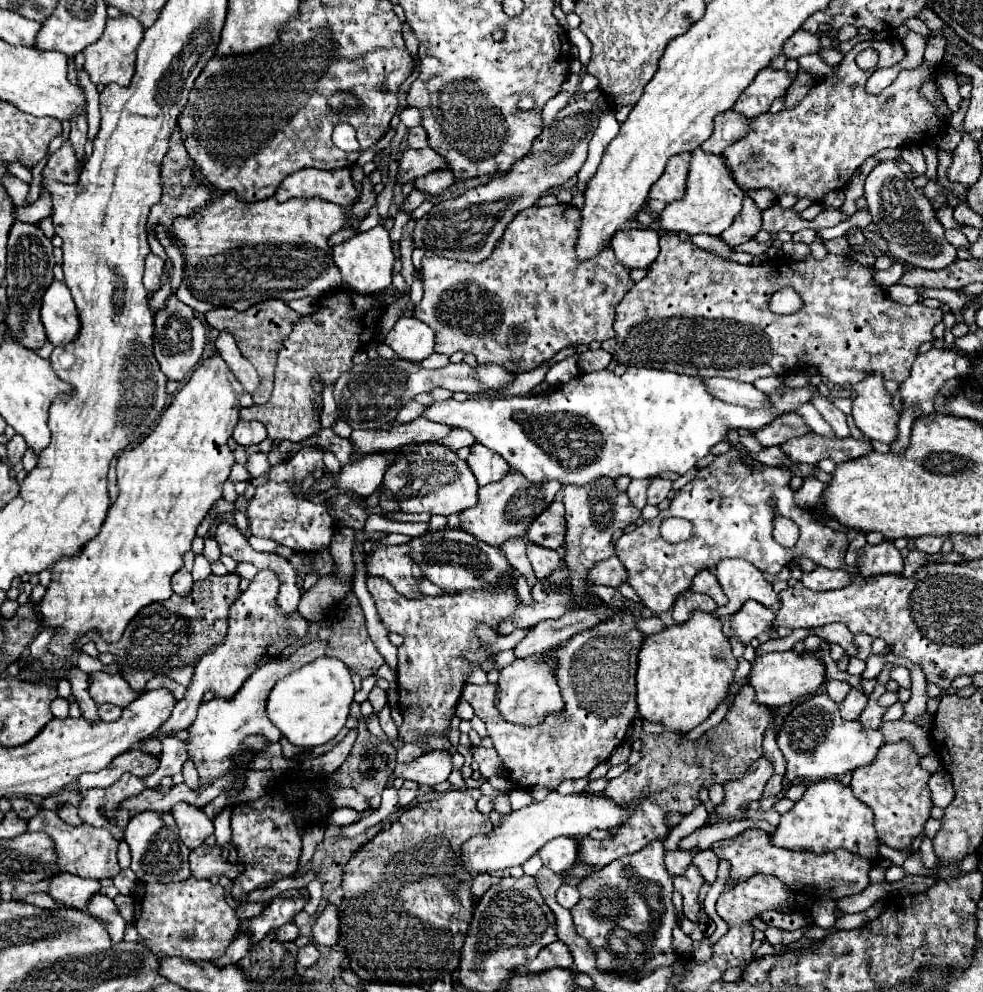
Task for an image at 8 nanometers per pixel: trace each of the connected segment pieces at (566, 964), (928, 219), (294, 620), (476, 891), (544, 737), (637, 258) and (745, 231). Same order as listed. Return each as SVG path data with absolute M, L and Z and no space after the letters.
M552 942L550 946L542 948L542 952L532 960L532 974L538 976L554 966L560 968L570 968L574 964L572 952L564 942Z
M882 162L870 172L864 196L868 200L872 222L878 226L880 238L888 242L888 256L892 262L926 270L940 270L956 260L956 248L944 238L944 226L936 218L930 200L916 190L912 180L906 178L896 162Z
M260 570L256 574L256 578L250 582L248 590L230 606L228 632L226 632L224 642L210 648L210 652L206 652L198 660L192 684L186 692L186 698L174 706L172 716L164 722L164 726L152 738L162 740L166 736L174 736L178 730L188 730L196 716L196 710L202 702L202 696L208 690L214 690L216 696L232 698L256 668L278 658L284 648L288 648L296 640L304 638L304 634L308 630L308 620L304 620L300 614L284 616L282 612L278 612L278 608L276 608L278 586L280 586L280 580L274 572Z
M478 874L472 882L472 900L478 900L488 888L490 888L490 876L488 874Z
M614 616L598 628L578 632L558 648L558 686L564 698L564 710L546 716L544 724L534 728L508 724L494 706L496 684L466 684L462 698L474 708L474 714L486 724L498 756L510 772L510 780L520 788L546 786L558 788L560 782L588 776L600 762L606 762L616 746L626 738L626 730L636 718L636 668L638 648L644 634L634 628L630 616Z
M626 228L612 236L612 250L616 258L628 268L648 268L658 258L658 230Z
M744 196L744 206L740 214L734 218L732 226L720 234L720 238L730 246L738 246L752 240L760 232L760 228L762 228L762 212L750 196Z

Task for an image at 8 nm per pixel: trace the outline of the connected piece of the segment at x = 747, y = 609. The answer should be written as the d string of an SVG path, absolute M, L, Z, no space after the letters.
M748 600L732 618L730 626L734 628L736 636L742 640L742 644L750 644L760 634L768 634L770 638L778 638L774 628L774 612L772 608L766 608L754 600Z

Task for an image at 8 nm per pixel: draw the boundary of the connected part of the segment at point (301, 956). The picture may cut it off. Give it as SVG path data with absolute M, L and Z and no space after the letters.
M308 944L308 946L298 948L298 956L296 956L296 960L298 960L298 966L300 966L300 968L308 968L308 966L312 966L318 958L320 958L320 952L316 950L314 944Z

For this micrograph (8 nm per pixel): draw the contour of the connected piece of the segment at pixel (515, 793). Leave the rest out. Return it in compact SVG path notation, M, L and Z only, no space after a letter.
M512 790L508 796L510 796L510 802L512 802L512 810L518 810L518 808L534 802L534 798L528 792L522 792L522 790Z

